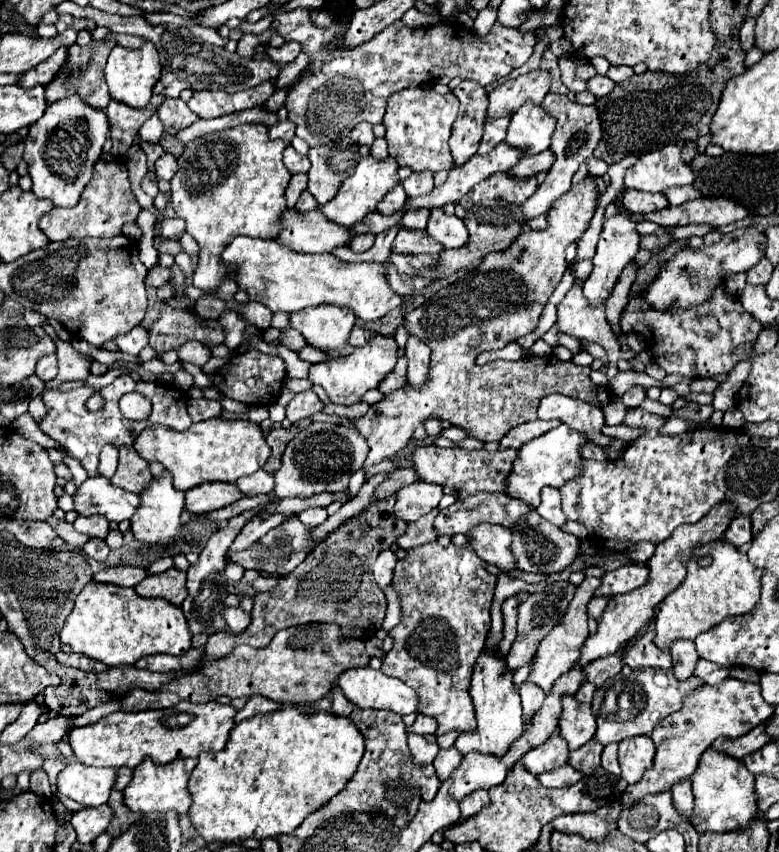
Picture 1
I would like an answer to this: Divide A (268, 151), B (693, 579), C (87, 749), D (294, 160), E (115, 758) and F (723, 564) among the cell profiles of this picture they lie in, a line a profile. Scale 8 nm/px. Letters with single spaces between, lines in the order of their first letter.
A
B F
C E
D

